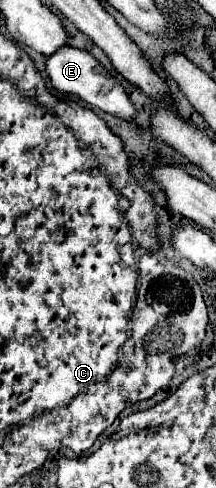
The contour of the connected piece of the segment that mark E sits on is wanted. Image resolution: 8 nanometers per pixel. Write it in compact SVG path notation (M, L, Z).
M74 46L58 48L54 54L50 54L46 58L44 72L46 72L52 88L56 88L58 92L74 94L100 110L114 114L114 116L120 116L120 118L126 118L126 120L134 118L134 114L136 114L136 108L130 104L128 94L124 92L122 84L112 74L108 74L106 68L100 66L98 60L94 60L86 50L78 50Z

